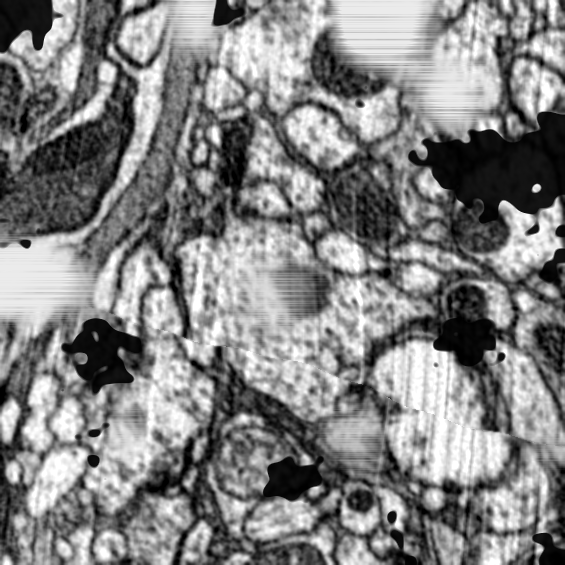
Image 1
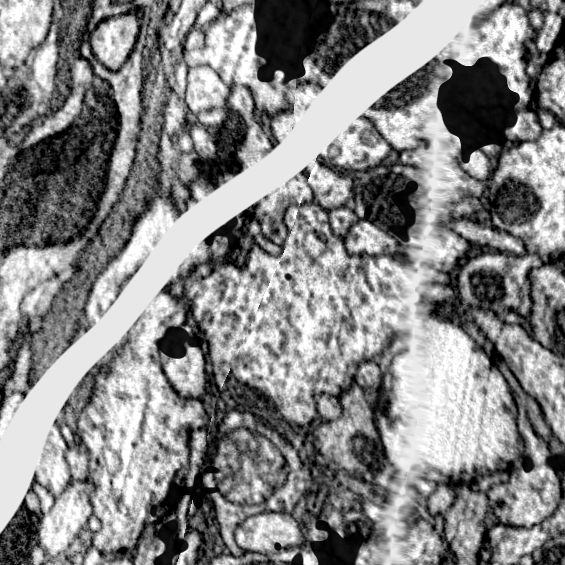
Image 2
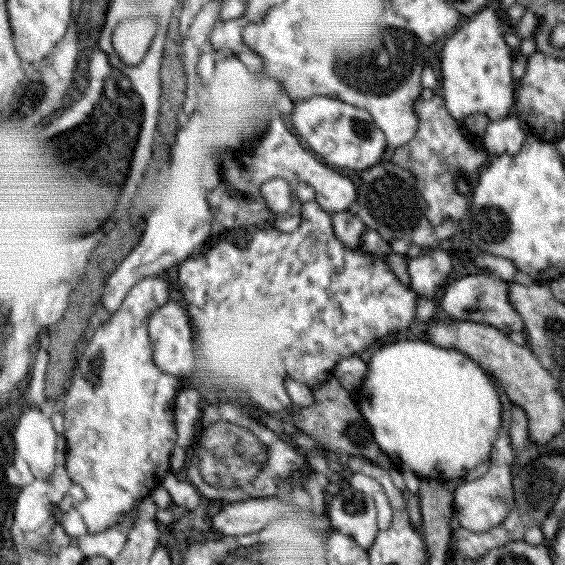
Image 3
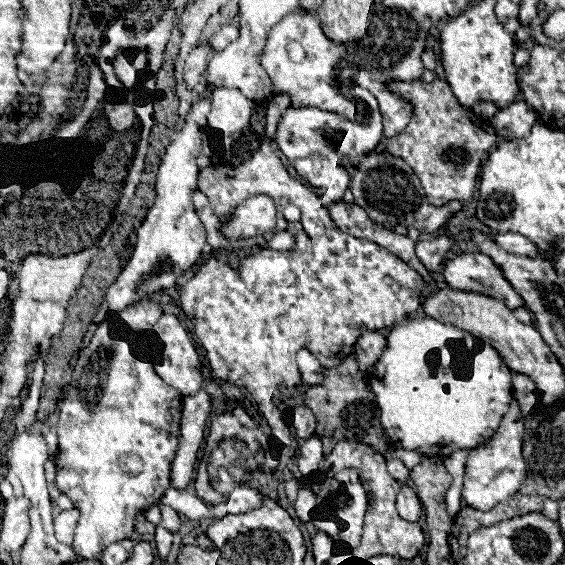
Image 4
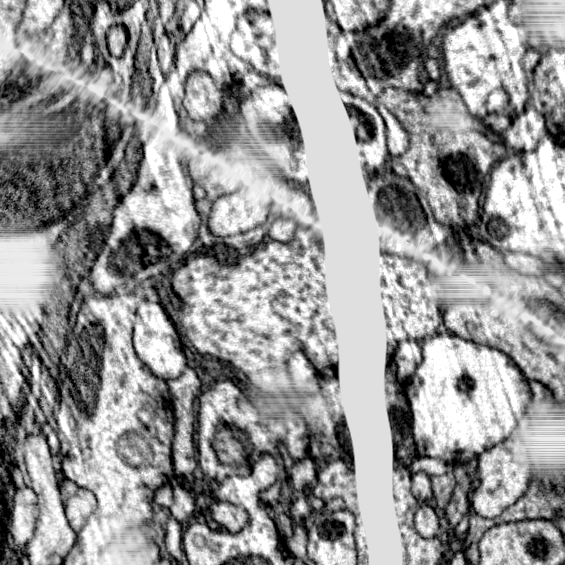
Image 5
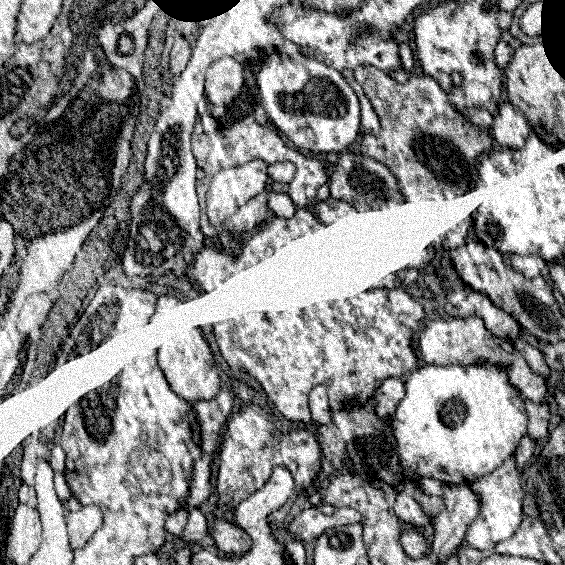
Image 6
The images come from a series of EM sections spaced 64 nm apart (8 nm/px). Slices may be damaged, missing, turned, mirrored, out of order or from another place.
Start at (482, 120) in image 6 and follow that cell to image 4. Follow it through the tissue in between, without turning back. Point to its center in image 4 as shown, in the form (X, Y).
(483, 109)

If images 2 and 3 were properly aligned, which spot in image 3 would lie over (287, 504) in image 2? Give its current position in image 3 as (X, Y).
(278, 483)

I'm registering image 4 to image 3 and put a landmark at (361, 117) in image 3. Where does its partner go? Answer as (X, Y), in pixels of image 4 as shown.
(361, 99)

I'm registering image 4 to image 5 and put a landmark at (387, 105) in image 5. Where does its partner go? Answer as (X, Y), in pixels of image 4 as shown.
(383, 91)

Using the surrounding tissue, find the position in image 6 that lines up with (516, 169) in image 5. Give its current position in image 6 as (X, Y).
(505, 166)

